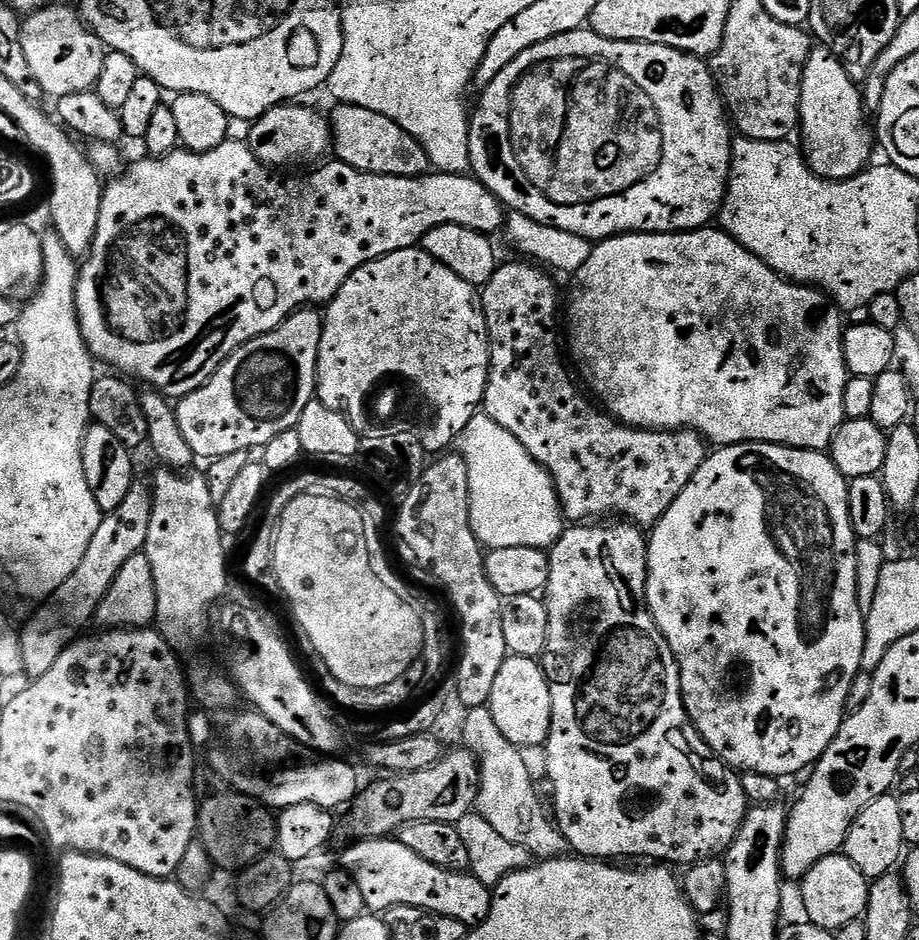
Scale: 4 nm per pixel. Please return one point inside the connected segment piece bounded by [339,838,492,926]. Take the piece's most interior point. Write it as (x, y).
(388, 875)

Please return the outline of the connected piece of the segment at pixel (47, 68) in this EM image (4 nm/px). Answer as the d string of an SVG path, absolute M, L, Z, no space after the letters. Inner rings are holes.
M59 6L42 8L23 21L18 49L23 67L36 79L42 91L49 92L49 97L95 89L101 70L102 52L99 50L96 37L73 9L71 12Z

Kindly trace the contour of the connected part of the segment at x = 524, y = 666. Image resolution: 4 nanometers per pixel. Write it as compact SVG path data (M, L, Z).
M509 655L494 678L494 690L486 705L494 725L501 731L503 738L521 750L547 745L552 721L552 703L550 686L544 677L544 670L539 659L530 656Z

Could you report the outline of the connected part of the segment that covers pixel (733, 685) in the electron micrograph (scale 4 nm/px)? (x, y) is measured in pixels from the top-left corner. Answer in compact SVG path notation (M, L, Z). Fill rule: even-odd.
M747 443L747 444L729 444L729 445L727 445L727 446L720 446L720 447L717 447L717 448L716 448L716 449L715 449L715 451L713 451L713 452L716 452L716 453L714 453L714 454L713 454L713 456L712 456L712 453L711 453L711 455L709 455L709 456L708 456L708 457L707 457L707 458L705 458L705 459L704 459L704 461L703 461L703 462L702 462L702 466L701 466L701 467L700 467L700 469L698 469L698 471L697 471L697 472L696 472L696 473L695 473L695 474L694 474L694 478L690 478L690 482L689 482L689 483L688 483L688 484L687 484L687 486L685 486L685 487L684 487L684 489L683 489L683 490L682 490L682 494L678 494L678 498L677 498L677 499L676 499L676 501L674 501L674 503L672 503L672 505L670 505L670 506L669 506L669 507L668 507L668 509L667 509L667 510L666 510L666 514L662 514L662 518L661 518L661 519L660 519L660 520L657 520L657 521L656 521L656 523L655 523L655 525L654 525L654 527L653 527L653 528L652 528L652 529L651 529L651 532L652 532L652 531L653 531L653 532L652 532L652 536L651 536L651 532L650 532L650 535L649 535L649 536L648 536L648 537L647 537L647 541L648 541L648 580L647 580L647 582L646 582L646 583L645 583L645 584L644 584L644 598L645 598L645 601L646 601L646 603L647 603L647 606L648 606L648 612L649 612L649 614L651 614L651 615L652 615L652 620L653 620L653 622L655 622L655 623L656 623L656 628L657 628L657 629L658 629L658 630L659 630L659 631L660 631L660 633L661 633L661 634L662 634L662 635L664 635L664 640L665 640L665 641L666 641L666 642L667 642L667 643L668 643L668 649L669 649L669 650L671 650L671 652L672 652L672 658L673 658L673 661L674 661L674 664L675 664L675 667L677 667L677 666L678 666L678 667L680 667L680 680L679 680L679 676L678 676L678 687L679 687L679 690L680 690L680 696L681 696L681 698L682 698L682 699L683 699L683 700L684 700L684 708L685 708L685 709L686 709L686 710L687 710L687 712L688 712L688 718L689 718L689 720L691 720L691 721L692 721L692 724L693 724L693 725L694 725L694 727L695 727L695 728L696 728L696 735L697 735L697 737L699 737L699 739L700 739L700 740L701 740L701 741L703 741L703 743L704 743L704 744L705 744L705 745L706 745L706 748L707 748L707 744L706 744L706 743L708 743L708 748L709 748L709 749L708 749L708 748L707 748L707 751L708 751L708 752L709 752L709 753L711 753L711 755L712 755L712 756L713 756L713 757L715 757L715 759L717 759L717 760L719 760L719 761L720 761L720 763L721 763L721 764L723 764L723 765L725 765L725 766L727 766L727 767L729 767L729 768L731 768L731 769L733 769L733 770L739 770L739 771L740 771L740 772L741 772L741 773L744 773L744 772L757 772L757 774L758 774L758 775L760 775L760 776L792 776L792 775L794 775L794 774L795 774L795 772L800 772L800 771L802 771L802 770L803 770L803 768L805 768L805 770L808 770L808 769L811 769L811 768L812 768L812 767L813 767L813 765L815 765L815 764L816 764L816 763L817 763L817 761L819 761L819 758L820 758L820 755L821 755L821 754L822 754L822 753L823 753L823 752L825 752L825 750L826 750L826 749L828 749L828 747L829 747L829 746L830 746L830 742L834 742L834 738L835 738L835 737L836 737L836 735L837 735L837 734L838 734L838 730L839 730L839 729L840 729L840 727L841 727L841 726L843 726L843 725L844 725L844 721L845 721L845 719L846 719L846 711L845 711L845 712L844 712L844 707L846 707L846 706L847 706L847 704L848 704L848 695L850 695L850 694L851 694L851 692L852 692L852 683L854 683L854 682L855 682L855 680L856 680L856 675L858 675L858 674L859 674L859 675L861 675L861 672L862 672L862 669L861 669L861 667L860 667L860 663L861 663L861 662L862 662L862 658L863 658L863 657L864 657L864 622L865 622L865 619L866 619L866 616L865 616L865 613L864 613L864 612L863 612L863 611L862 611L862 604L861 604L861 608L860 608L860 600L859 600L859 598L858 598L858 597L856 597L856 591L857 591L857 590L858 590L858 580L848 580L848 584L844 584L844 596L840 596L840 600L836 600L836 604L812 604L812 596L808 596L808 604L804 604L804 600L800 600L800 588L796 588L796 580L788 580L788 576L780 576L780 556L776 556L776 548L772 548L772 544L773 544L773 541L772 541L772 540L768 540L768 536L769 536L769 534L770 534L770 533L771 533L771 532L764 532L764 500L760 500L760 492L756 492L756 484L752 484L752 480L747 480L747 451L748 451L748 450L749 450L749 449L750 449L750 447L751 447L751 445L750 445L750 444L749 444L749 443Z

